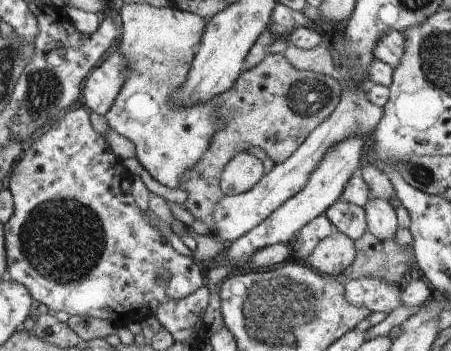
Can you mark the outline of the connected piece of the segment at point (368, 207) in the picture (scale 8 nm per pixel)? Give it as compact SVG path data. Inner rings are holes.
M370 199L363 207L367 229L380 240L394 238L397 228L395 206L386 199Z

